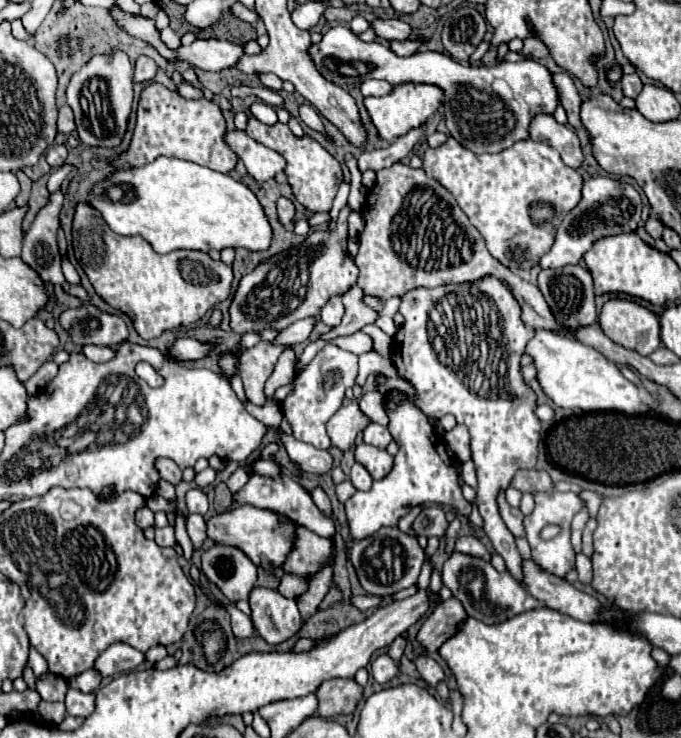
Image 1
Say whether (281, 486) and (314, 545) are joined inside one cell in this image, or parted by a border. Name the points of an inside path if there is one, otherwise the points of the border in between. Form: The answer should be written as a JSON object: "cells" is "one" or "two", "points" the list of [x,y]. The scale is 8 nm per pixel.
{"cells":"two","points":[[274,512],[285,513],[290,519],[303,525],[306,529],[310,529],[310,531],[320,535],[320,537],[331,538]]}

